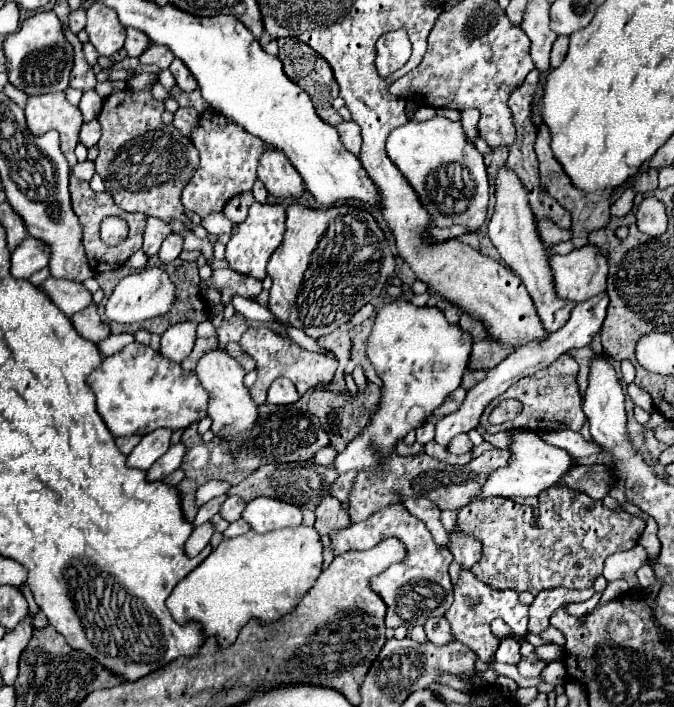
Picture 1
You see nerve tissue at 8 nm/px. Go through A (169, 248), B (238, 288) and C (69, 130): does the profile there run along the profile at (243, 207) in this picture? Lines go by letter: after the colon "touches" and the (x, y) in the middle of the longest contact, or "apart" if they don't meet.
A: apart
B: apart
C: apart

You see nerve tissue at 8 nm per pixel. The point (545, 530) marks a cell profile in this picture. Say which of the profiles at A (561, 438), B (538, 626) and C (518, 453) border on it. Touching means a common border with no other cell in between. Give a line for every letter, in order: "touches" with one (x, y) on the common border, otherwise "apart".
A: apart
B: touches (564, 587)
C: touches (495, 496)

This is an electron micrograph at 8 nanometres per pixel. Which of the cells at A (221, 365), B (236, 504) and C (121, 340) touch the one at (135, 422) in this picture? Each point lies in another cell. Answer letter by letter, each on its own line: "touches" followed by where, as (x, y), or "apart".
A: touches (204, 387)
B: apart
C: touches (119, 350)

